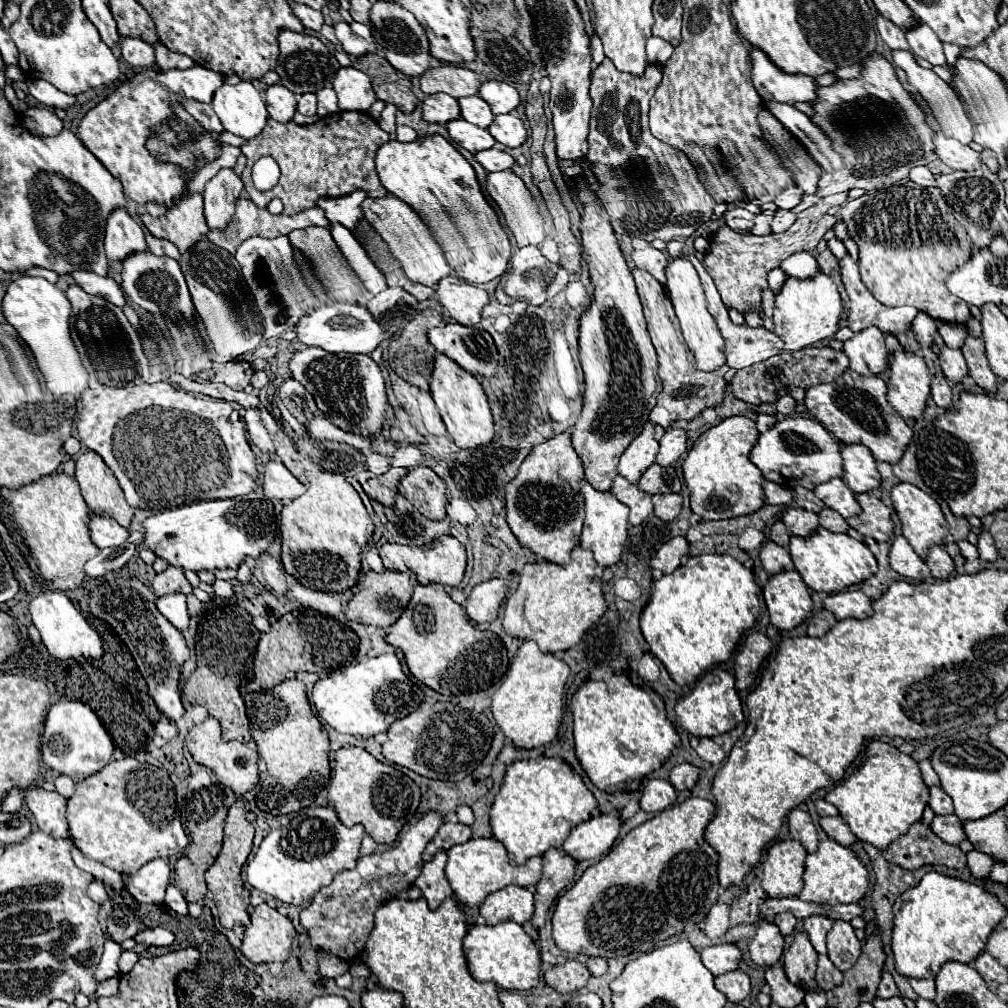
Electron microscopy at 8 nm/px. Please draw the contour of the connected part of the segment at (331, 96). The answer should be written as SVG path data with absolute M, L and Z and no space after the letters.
M322 88L320 92L316 92L318 96L318 116L330 116L338 112L338 100L336 100L336 92L334 88Z

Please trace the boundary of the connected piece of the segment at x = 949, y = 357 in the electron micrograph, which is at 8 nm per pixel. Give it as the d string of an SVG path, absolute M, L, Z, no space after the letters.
M944 348L940 352L940 368L944 372L944 376L956 384L956 382L962 382L962 378L968 374L968 368L966 368L966 360L962 356L960 350L954 350L954 348Z

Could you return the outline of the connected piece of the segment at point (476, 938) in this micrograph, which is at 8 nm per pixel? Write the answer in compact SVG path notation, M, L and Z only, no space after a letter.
M500 922L496 926L474 924L464 938L464 952L470 974L478 982L494 982L504 990L530 990L538 986L540 978L540 952L534 940L516 922Z

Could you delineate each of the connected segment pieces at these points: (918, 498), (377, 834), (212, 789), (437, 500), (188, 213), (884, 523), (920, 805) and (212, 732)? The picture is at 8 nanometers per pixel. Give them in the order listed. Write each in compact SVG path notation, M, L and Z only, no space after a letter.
M900 482L892 488L890 492L890 500L894 504L894 510L900 518L900 524L902 524L902 534L908 538L908 542L912 544L912 548L916 550L916 554L920 558L926 558L928 554L928 548L932 544L942 544L946 534L948 534L948 522L942 514L942 508L940 504L930 496L926 494L924 490L920 490L916 484L908 484L908 482Z
M346 746L336 752L330 776L328 804L344 826L362 824L378 844L392 844L402 826L414 816L420 802L420 788L398 768L378 762L364 748Z
M202 768L200 774L192 774L192 770L184 774L168 774L176 788L176 804L180 806L182 818L188 822L190 844L184 854L176 862L176 876L174 882L180 888L186 902L200 902L206 896L206 882L204 872L214 864L220 846L222 846L222 830L226 820L226 806L224 806L224 788L214 780L208 768Z
M418 466L410 470L402 480L404 496L412 502L412 506L422 512L430 520L444 520L446 518L446 484L444 480L426 466Z
M202 194L182 198L174 208L170 208L166 214L158 218L150 214L142 214L140 218L152 236L174 242L180 252L188 250L192 244L196 244L210 232L204 220Z
M866 492L858 494L856 500L862 506L862 514L846 519L848 525L863 537L874 538L876 542L888 542L894 530L890 508L886 508L880 498Z
M872 740L864 756L866 760L862 768L832 788L824 800L838 808L840 816L862 842L870 842L884 850L890 842L908 832L908 828L922 818L922 812L930 800L930 792L922 780L918 762L912 756L900 752L896 746Z
M208 716L202 724L194 726L188 736L186 736L186 748L188 752L192 754L192 758L198 762L198 764L204 764L208 768L214 770L216 778L234 790L236 796L242 796L246 794L248 790L252 790L256 784L258 784L258 752L248 746L248 744L242 744L238 740L230 740L230 742L224 742L222 736L220 736L220 724L216 718Z

